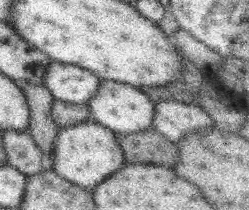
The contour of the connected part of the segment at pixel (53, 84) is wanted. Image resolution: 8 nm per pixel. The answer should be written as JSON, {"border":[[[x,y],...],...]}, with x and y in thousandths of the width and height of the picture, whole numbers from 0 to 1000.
{"border":[[[209,290],[177,343],[177,414],[225,476],[281,495],[329,495],[378,457],[402,381],[293,305]]]}

